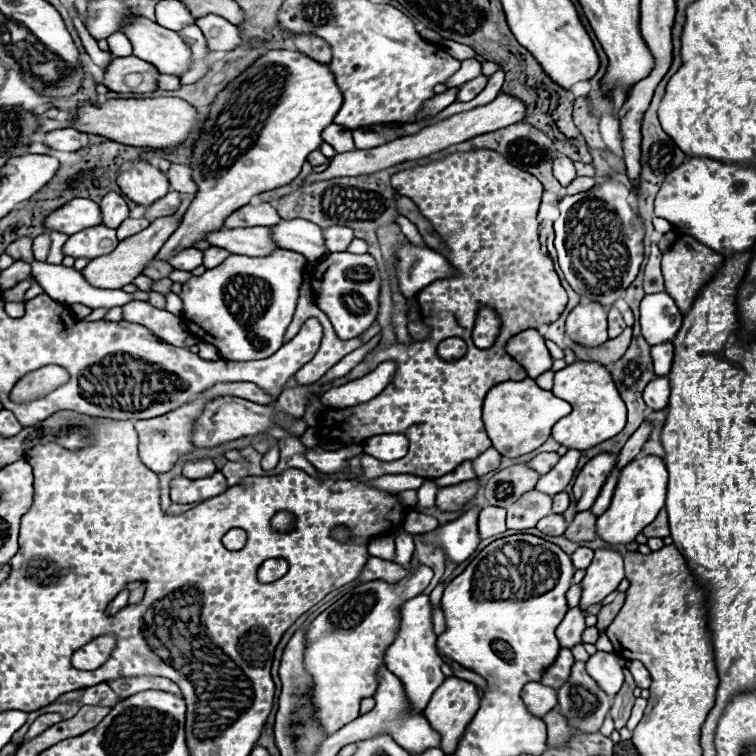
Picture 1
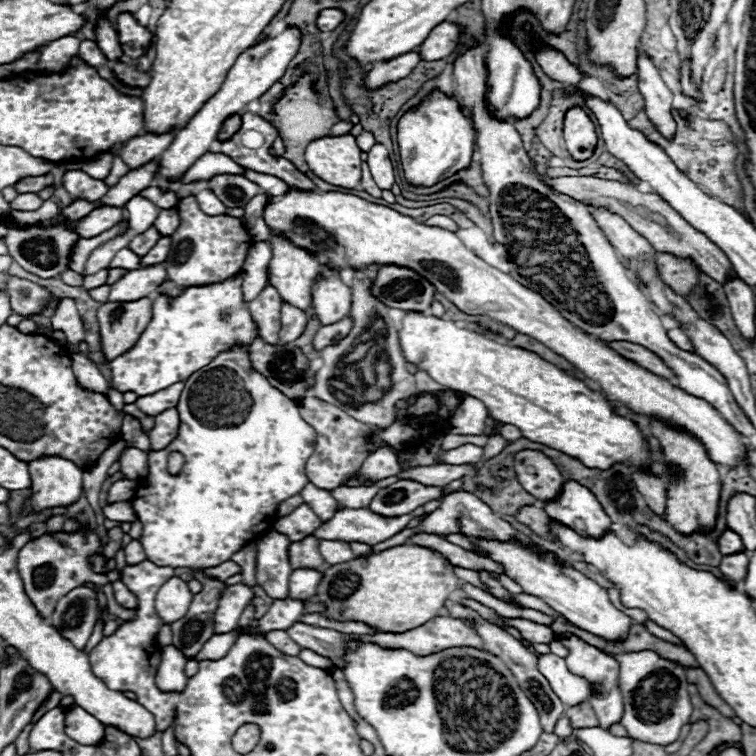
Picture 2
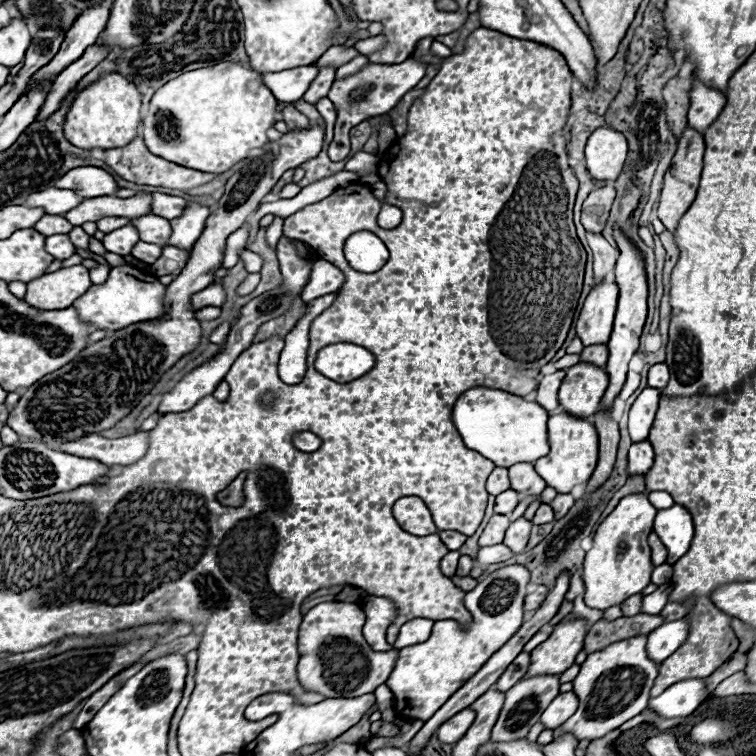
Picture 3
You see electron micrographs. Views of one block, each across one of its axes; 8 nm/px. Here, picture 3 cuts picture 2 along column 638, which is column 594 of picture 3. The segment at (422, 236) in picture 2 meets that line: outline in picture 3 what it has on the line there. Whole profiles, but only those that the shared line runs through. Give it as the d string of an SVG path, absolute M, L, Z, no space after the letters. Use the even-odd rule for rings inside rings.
M576 364L568 368L568 376L562 380L560 392L558 392L558 402L564 408L564 412L576 416L576 418L588 418L600 410L600 398L608 386L608 374L602 368L596 368L592 364Z

